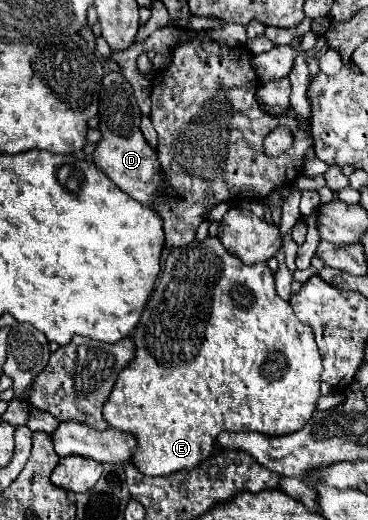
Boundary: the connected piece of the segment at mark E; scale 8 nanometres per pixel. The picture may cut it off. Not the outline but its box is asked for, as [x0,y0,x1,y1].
[103,237,321,475]

